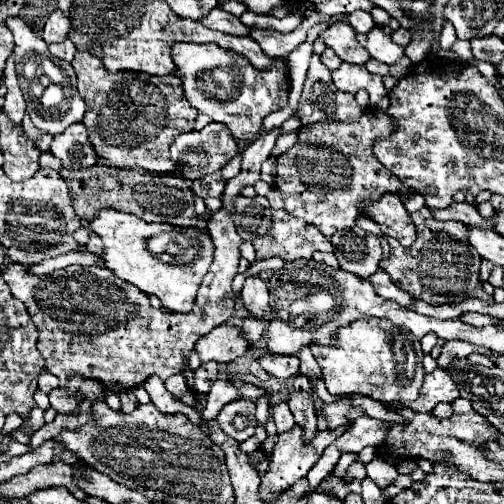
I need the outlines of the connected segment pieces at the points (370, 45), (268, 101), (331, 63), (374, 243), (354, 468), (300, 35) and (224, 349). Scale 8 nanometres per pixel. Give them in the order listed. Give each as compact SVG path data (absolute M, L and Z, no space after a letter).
M374 27L370 33L358 35L356 39L370 53L370 57L376 59L376 61L380 61L380 63L392 65L396 59L404 57L404 47L396 45L392 41L392 37L386 35L380 27Z
M180 43L174 47L176 75L184 83L184 95L200 113L224 123L234 139L252 141L260 133L266 115L282 109L288 103L288 65L286 59L276 59L274 69L258 71L242 55L222 49L216 43Z
M326 49L326 51L320 55L320 59L322 59L322 63L324 63L330 71L334 71L336 67L340 67L340 63L342 63L342 59L340 59L332 49Z
M354 225L332 235L332 245L336 247L334 255L340 263L340 269L350 271L360 277L368 277L378 269L382 257L382 247L376 235Z
M356 461L356 463L352 463L350 467L348 467L348 471L346 471L346 475L342 477L346 483L350 483L350 481L362 481L366 477L366 469L364 469L364 463L360 463L360 461Z
M312 13L306 15L300 23L298 29L290 31L290 33L280 33L274 29L260 29L260 27L252 27L250 29L250 37L260 45L260 49L268 55L268 57L288 57L300 43L306 41L306 33L310 27L330 21L337 18L341 21L346 21L349 14L340 14L332 17L327 15L320 15L320 13Z
M230 323L212 329L196 343L196 351L202 363L212 359L218 363L232 363L234 359L242 357L250 347L252 343L240 333L240 327Z

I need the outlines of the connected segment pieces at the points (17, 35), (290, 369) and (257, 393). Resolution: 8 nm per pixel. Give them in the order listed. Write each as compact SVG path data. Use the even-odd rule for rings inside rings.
M8 17L6 27L14 33L14 61L16 61L18 81L20 81L20 89L24 93L26 109L28 109L28 115L32 117L32 123L38 129L56 135L56 133L62 133L72 123L82 121L86 105L78 95L76 73L74 73L72 65L62 61L62 59L54 59L46 51L40 53L42 57L40 57L38 65L28 65L28 61L26 61L26 55L28 55L26 53L26 43L44 43L44 41L20 17Z
M268 353L268 355L258 357L258 363L272 377L288 379L292 375L298 375L298 359L292 355L270 355Z
M238 381L238 383L240 383L240 393L242 393L242 397L244 397L244 399L252 399L252 401L258 401L262 395L266 395L266 391L262 391L262 389L254 387L254 385L242 383L242 381Z

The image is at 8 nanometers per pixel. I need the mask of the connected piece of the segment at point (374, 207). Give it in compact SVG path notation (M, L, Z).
M388 193L374 201L362 201L362 211L380 225L384 235L398 239L402 245L414 243L414 227L398 195Z

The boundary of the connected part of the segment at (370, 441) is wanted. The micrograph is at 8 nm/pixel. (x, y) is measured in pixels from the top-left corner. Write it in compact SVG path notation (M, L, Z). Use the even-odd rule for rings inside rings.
M360 417L356 425L352 425L352 429L348 429L336 443L336 447L342 453L360 453L364 447L378 447L384 439L388 427L386 423L378 421L378 419L370 419L370 417Z

